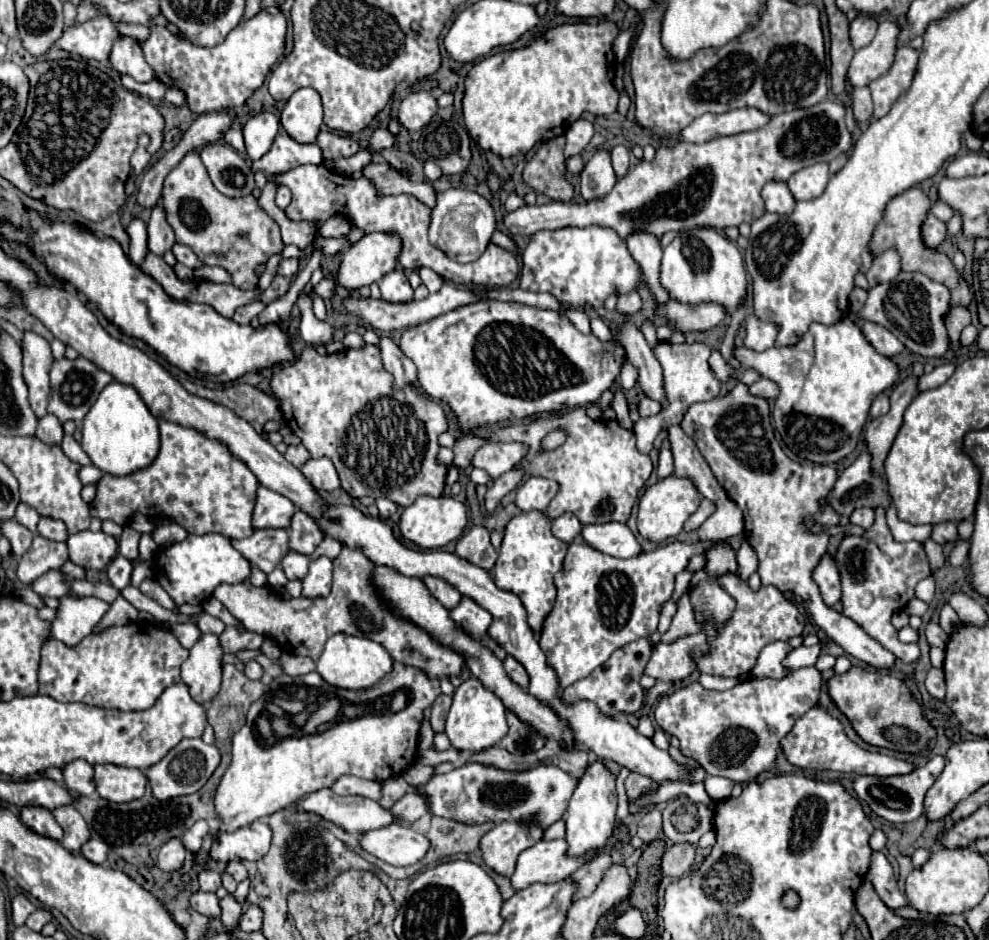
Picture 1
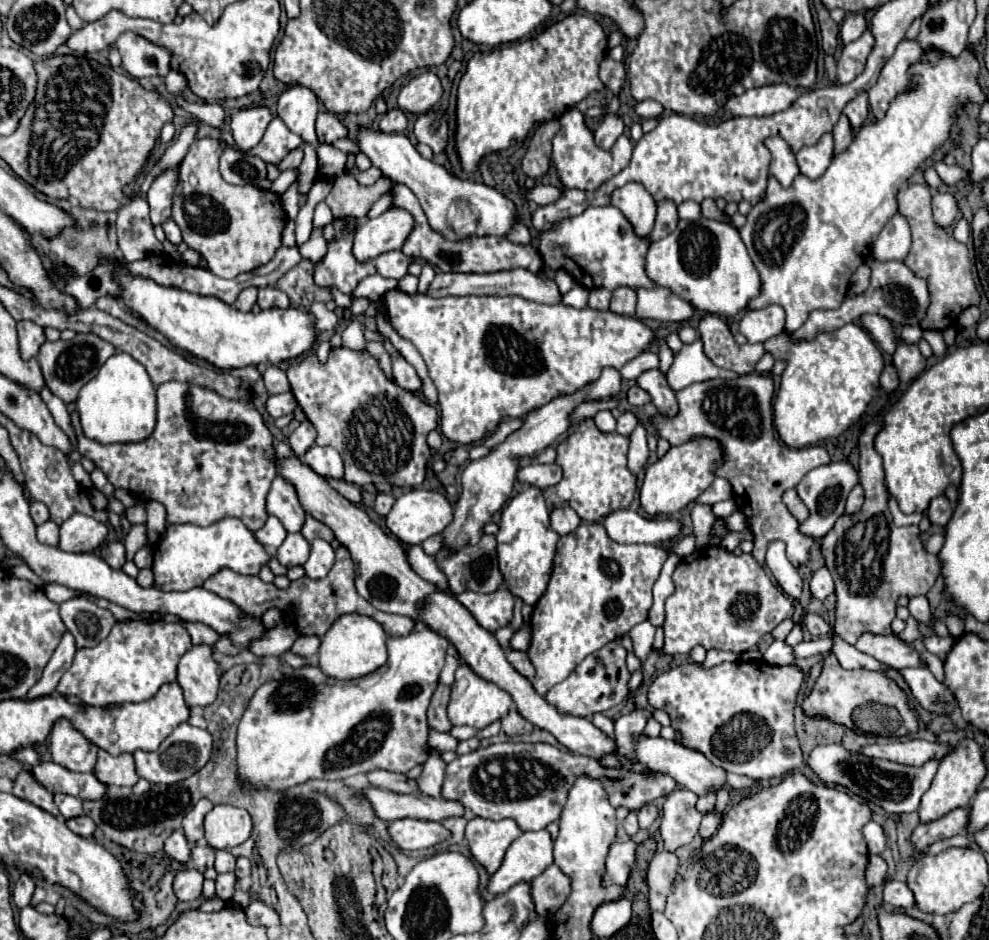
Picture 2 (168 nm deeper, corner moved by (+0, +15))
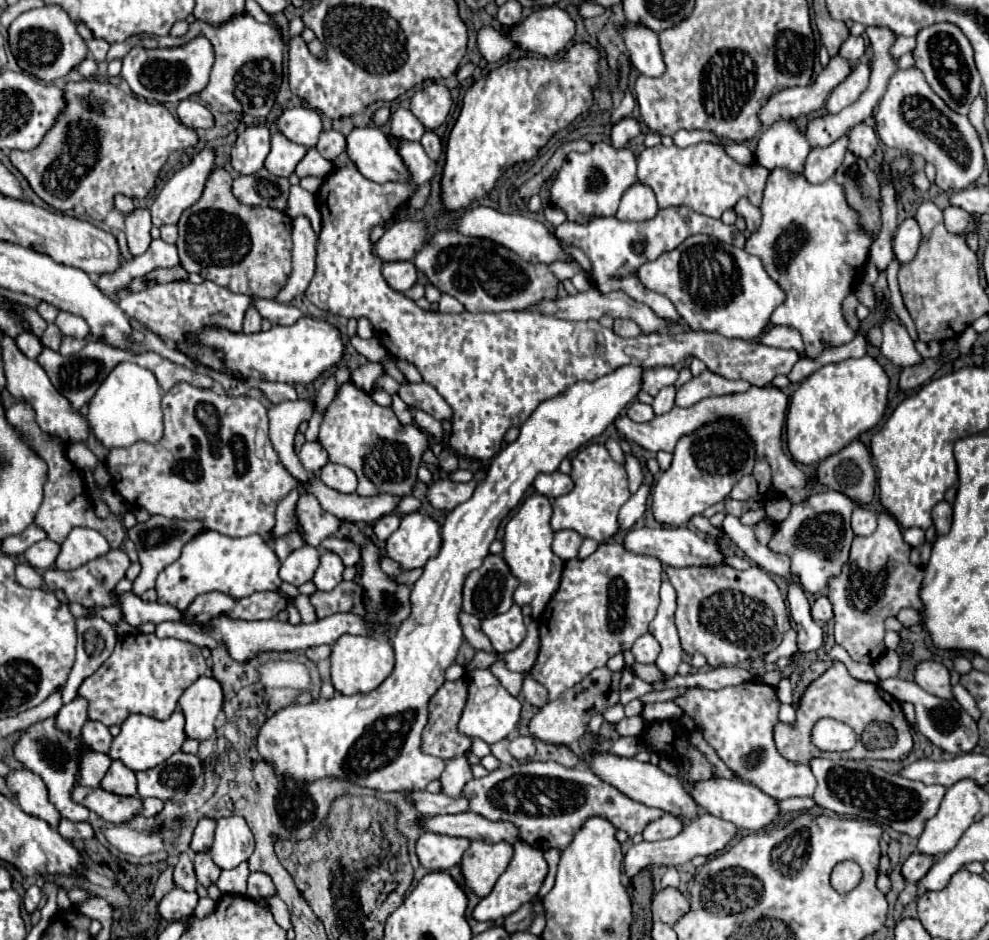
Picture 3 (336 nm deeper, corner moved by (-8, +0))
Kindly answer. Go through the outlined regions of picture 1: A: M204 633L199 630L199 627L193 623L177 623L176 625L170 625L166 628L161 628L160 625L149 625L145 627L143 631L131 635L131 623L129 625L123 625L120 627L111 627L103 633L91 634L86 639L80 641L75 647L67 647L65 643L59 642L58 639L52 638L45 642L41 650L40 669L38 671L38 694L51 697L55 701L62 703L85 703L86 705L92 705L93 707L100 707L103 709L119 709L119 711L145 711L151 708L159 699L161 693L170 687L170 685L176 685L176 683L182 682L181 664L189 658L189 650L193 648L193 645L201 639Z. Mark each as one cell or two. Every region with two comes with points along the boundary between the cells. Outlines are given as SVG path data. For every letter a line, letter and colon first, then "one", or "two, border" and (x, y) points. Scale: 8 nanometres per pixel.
A: two, border (167, 627), (175, 638), (188, 650)

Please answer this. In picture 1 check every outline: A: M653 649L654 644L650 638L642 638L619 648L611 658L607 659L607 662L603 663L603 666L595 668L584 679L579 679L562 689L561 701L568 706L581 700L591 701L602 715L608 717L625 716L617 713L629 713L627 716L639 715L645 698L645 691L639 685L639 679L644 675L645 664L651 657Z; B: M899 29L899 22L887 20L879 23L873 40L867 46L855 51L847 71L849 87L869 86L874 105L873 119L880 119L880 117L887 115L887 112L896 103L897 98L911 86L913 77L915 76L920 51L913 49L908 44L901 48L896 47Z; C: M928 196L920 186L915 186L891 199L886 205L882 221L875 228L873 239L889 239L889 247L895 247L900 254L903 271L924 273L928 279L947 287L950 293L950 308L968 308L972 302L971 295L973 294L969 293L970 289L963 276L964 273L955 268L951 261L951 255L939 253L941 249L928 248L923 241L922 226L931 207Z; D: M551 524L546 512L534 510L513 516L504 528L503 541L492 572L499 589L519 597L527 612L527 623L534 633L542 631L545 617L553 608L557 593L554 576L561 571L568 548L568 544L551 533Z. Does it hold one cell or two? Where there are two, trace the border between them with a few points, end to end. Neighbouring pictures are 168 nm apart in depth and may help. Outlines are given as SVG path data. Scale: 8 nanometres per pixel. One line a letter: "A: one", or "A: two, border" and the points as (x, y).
A: one
B: two, border (898, 48), (894, 53), (894, 59), (890, 67), (881, 76), (875, 78), (867, 85)
C: one
D: one

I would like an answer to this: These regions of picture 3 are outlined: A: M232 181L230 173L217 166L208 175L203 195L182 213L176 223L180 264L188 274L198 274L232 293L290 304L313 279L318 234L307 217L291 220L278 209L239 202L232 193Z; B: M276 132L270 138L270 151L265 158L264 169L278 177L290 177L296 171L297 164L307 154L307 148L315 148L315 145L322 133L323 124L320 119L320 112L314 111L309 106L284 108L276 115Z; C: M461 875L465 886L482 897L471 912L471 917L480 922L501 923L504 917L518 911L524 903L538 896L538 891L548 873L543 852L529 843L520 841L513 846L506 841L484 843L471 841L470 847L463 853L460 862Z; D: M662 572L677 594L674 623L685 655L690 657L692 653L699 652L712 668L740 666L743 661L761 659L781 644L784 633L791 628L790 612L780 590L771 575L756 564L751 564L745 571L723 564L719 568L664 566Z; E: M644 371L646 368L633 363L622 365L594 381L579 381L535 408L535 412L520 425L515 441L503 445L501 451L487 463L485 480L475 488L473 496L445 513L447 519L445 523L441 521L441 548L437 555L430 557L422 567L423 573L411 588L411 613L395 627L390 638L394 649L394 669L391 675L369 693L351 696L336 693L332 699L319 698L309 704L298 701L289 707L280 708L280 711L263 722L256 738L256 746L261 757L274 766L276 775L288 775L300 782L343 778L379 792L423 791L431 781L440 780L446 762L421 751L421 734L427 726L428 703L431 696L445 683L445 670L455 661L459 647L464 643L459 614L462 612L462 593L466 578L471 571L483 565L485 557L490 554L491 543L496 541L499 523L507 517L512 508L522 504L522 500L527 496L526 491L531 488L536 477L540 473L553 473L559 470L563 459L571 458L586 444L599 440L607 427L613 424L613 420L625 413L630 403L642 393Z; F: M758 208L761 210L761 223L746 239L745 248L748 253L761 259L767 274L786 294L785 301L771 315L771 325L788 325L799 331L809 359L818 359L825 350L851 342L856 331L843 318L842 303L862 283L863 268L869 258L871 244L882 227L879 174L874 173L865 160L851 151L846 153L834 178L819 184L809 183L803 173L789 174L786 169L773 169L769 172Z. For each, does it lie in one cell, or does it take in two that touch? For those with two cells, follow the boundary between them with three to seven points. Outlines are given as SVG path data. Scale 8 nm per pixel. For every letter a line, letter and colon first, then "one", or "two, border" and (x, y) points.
A: two, border (292, 220), (291, 271), (286, 283), (277, 293), (276, 299)
B: two, border (279, 132), (292, 142), (302, 144), (306, 148)
C: two, border (513, 846), (512, 857), (504, 871), (496, 879), (490, 891), (482, 897)
D: one
E: one
F: two, border (834, 177), (834, 180), (844, 192), (848, 206), (857, 215), (858, 224), (872, 241)

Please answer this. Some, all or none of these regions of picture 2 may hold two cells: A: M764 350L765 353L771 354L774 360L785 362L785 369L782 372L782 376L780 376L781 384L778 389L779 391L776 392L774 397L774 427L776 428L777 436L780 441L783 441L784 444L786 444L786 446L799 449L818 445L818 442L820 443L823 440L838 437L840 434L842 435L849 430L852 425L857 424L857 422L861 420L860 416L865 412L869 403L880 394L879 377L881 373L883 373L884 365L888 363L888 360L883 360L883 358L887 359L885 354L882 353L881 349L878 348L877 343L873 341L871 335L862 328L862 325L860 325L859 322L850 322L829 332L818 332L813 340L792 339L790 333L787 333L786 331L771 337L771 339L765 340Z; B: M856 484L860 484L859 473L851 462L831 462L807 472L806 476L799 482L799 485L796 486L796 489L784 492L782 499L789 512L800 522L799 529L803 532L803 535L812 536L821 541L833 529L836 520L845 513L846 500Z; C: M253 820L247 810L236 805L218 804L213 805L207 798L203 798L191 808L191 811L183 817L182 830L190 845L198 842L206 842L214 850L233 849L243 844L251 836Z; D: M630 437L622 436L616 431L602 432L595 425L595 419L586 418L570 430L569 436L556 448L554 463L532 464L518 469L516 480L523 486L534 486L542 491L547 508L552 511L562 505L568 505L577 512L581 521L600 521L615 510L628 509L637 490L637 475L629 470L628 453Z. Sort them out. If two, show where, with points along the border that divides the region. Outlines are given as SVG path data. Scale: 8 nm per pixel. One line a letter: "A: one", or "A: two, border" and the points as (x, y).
A: one
B: two, border (796, 489), (796, 493), (809, 512), (809, 515), (800, 523)
C: two, border (214, 805), (204, 817), (203, 841)
D: two, border (554, 463), (560, 468), (561, 478), (553, 485), (545, 487), (542, 491)

